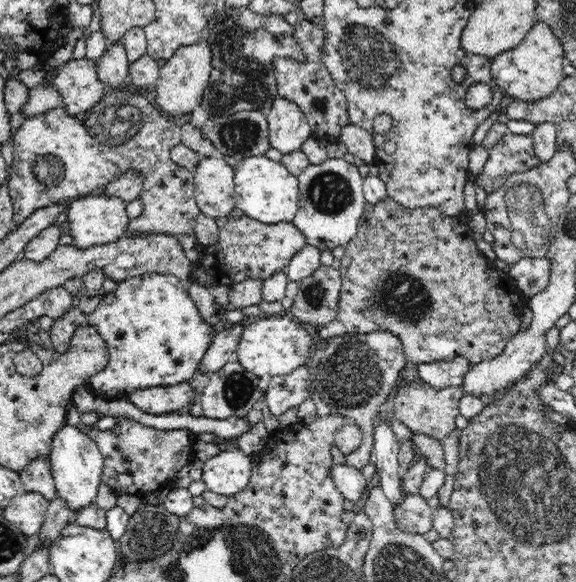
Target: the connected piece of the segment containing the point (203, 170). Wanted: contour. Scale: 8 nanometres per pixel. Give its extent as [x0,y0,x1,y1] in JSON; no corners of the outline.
[193,159,236,219]

